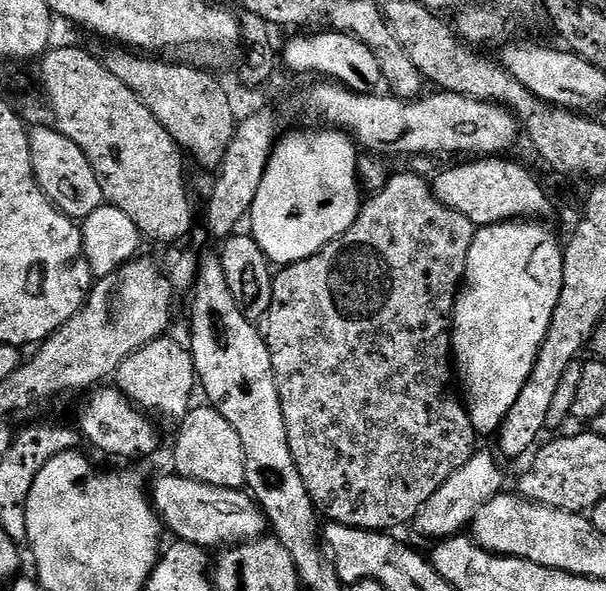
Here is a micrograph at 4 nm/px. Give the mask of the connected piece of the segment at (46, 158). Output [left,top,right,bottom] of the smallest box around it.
[28,126,105,222]

